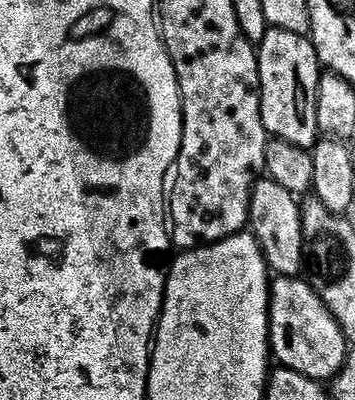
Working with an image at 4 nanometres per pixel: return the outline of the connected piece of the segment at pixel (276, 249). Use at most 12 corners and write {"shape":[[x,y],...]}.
{"shape":[[259,177],[249,230],[279,277],[305,267],[301,203]]}

